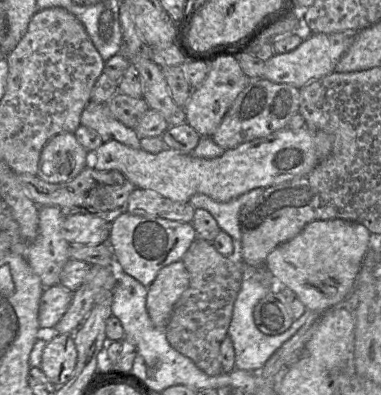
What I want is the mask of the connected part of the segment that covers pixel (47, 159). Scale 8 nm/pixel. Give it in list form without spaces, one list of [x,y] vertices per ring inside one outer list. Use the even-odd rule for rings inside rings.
[[[58,134],[43,147],[37,176],[47,183],[68,182],[90,165],[94,153],[88,152],[74,134]]]

